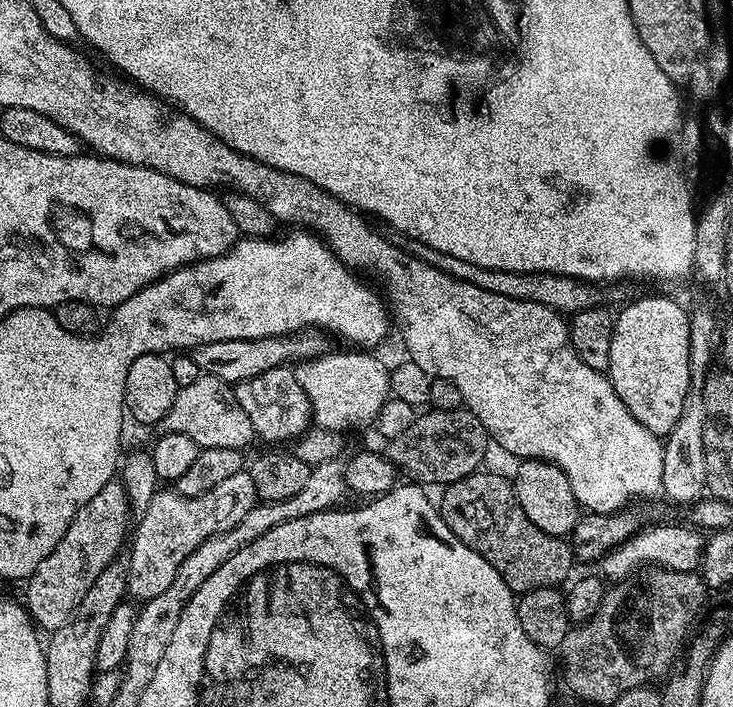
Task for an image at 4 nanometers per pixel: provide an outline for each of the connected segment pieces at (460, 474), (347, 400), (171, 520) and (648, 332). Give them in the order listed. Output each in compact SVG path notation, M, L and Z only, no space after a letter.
M458 407L454 410L438 410L437 408L432 408L431 410L424 410L417 415L417 418L414 422L410 422L410 426L407 428L407 430L398 436L398 438L394 438L392 440L387 441L387 444L385 445L384 454L387 456L388 460L391 461L393 465L397 467L397 469L404 475L404 473L408 474L407 476L411 481L414 481L415 483L418 483L422 486L429 486L428 484L432 486L438 486L437 488L450 485L454 483L454 481L460 481L462 478L466 476L471 476L475 471L477 471L481 464L480 462L483 460L486 450L490 448L490 437L488 432L484 429L482 426L482 422L478 422L478 418L473 414L469 408L466 407Z
M346 350L334 354L327 352L314 359L303 360L295 367L294 374L298 384L306 391L311 402L313 423L319 428L343 431L350 426L360 426L375 421L378 410L385 404L391 395L391 371L380 359L372 356L373 353L360 350Z
M247 470L226 478L220 485L214 486L214 490L206 490L206 494L183 496L175 490L168 490L168 492L157 490L150 506L146 506L146 510L139 513L137 520L140 521L137 524L135 521L134 531L130 536L132 556L127 557L128 596L136 602L158 598L158 594L162 590L166 590L166 586L170 586L170 582L174 582L174 574L178 574L178 566L182 566L182 562L190 553L198 550L198 546L202 546L202 542L206 542L206 538L217 536L238 526L238 522L246 514L246 510L250 510L257 502L254 480L250 478Z
M644 296L633 304L628 304L615 317L616 325L610 342L610 366L607 377L612 381L618 398L650 430L658 437L664 438L674 430L678 418L682 415L687 391L690 390L690 322L689 309L668 296Z

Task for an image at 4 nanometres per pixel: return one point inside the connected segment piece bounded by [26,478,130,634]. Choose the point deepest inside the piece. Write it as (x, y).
(93, 540)

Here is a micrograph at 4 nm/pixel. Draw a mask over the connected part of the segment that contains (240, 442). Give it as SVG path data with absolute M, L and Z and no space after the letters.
M203 374L198 378L198 382L185 388L177 388L174 406L170 406L162 422L162 428L164 432L186 434L186 438L194 438L199 448L244 450L251 440L257 439L254 426L250 426L250 418L246 415L246 410L238 406L233 385Z

